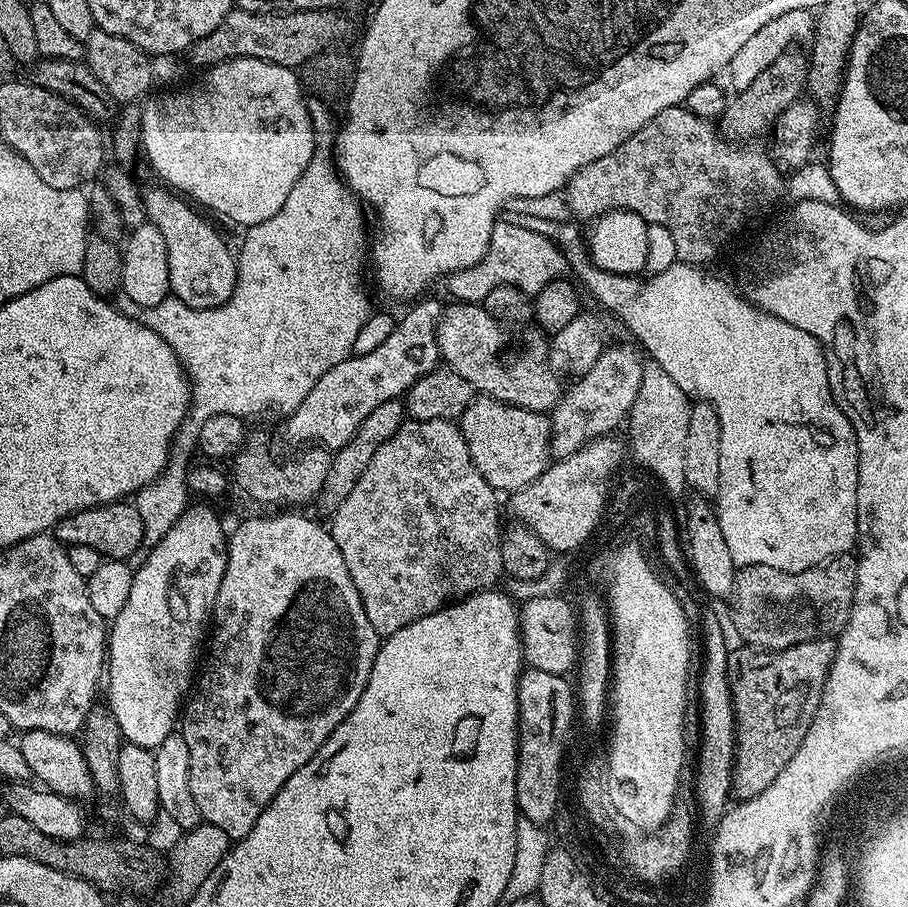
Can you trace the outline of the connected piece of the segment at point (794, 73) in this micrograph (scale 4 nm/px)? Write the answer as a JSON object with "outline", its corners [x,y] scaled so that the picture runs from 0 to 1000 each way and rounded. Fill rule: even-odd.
{"outline":[[[881,55],[862,57],[849,73],[844,73],[822,99],[809,103],[798,114],[797,125],[791,129],[791,141],[803,155],[828,157],[841,144],[849,142],[855,132],[876,110],[882,109],[890,92],[891,63],[881,58]],[[807,109],[807,110],[806,110]]]}

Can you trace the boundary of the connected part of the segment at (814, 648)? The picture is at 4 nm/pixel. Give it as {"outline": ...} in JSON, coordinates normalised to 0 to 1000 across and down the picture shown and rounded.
{"outline":[[[915,705],[893,706],[869,714],[838,717],[827,712],[807,713],[802,721],[802,755],[811,793],[811,835],[806,841],[806,878],[825,882],[874,836],[905,770],[907,753],[921,720]]]}

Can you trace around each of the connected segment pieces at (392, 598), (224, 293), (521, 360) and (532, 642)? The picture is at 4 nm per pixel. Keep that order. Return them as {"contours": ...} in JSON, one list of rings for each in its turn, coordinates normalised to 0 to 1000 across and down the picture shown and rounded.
{"contours":[[[[446,462],[444,470],[430,483],[430,487],[421,487],[416,492],[416,501],[407,505],[407,514],[399,518],[399,527],[394,527],[394,536],[385,540],[381,553],[374,556],[374,560],[365,570],[363,585],[368,598],[372,598],[372,606],[377,606],[377,615],[381,615],[381,628],[385,628],[385,637],[399,659],[399,668],[403,673],[403,681],[407,681],[407,690],[420,703],[434,700],[438,695],[452,690],[460,681],[469,681],[488,670],[494,664],[501,664],[513,657],[521,657],[524,653],[541,649],[542,644],[556,634],[553,624],[553,606],[551,605],[551,593],[553,590],[553,577],[551,578],[551,556],[546,539],[531,527],[526,514],[518,505],[518,496],[511,486],[511,480],[506,471],[497,463],[455,463]]],[[[167,207],[157,213],[162,246],[172,250],[185,267],[185,316],[188,325],[210,340],[243,340],[258,324],[261,283],[251,269],[228,247],[206,219],[182,209]]],[[[498,333],[494,336],[486,343],[480,361],[488,400],[509,412],[525,433],[579,452],[607,455],[617,442],[619,427],[604,398],[606,375],[601,367],[594,359],[561,364],[529,335]]],[[[615,656],[610,658],[597,658],[597,659],[584,659],[583,662],[576,663],[572,667],[570,678],[573,681],[573,713],[577,717],[577,732],[584,736],[591,736],[593,739],[601,739],[601,743],[615,743],[616,745],[621,745],[626,743],[626,740],[633,738],[637,732],[637,724],[640,722],[640,698],[637,696],[637,675],[632,669],[630,671],[630,666],[626,662],[621,662],[620,656]]]]}

